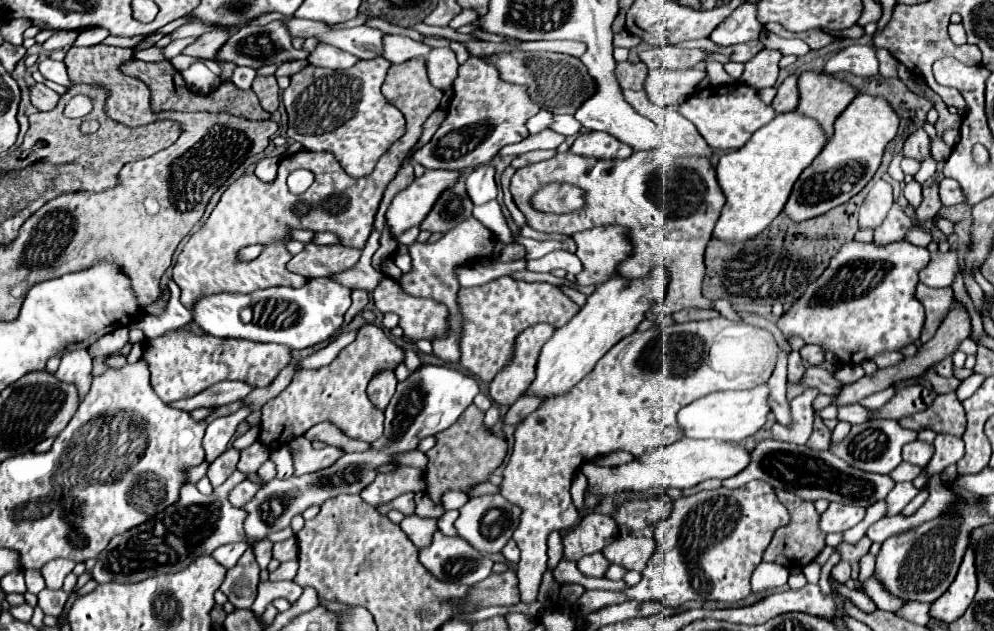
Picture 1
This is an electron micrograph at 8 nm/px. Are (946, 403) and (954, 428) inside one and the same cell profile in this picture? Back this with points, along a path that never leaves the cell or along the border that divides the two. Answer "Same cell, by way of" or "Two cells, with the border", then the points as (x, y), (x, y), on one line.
Same cell, by way of (952, 416)

